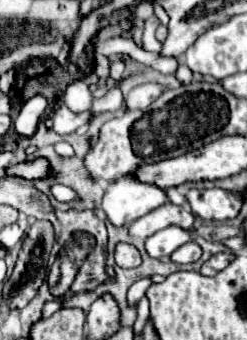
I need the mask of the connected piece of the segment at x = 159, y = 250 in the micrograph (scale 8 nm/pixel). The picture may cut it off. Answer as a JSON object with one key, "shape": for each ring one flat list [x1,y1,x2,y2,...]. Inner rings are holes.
{"shape":[[167,227,163,231,157,231,155,235,147,237,145,241,145,251,149,253,149,257,165,257,165,255,171,255,177,247,181,247,183,243,191,241,191,235,193,235,193,229,191,231,185,231,181,227]]}

